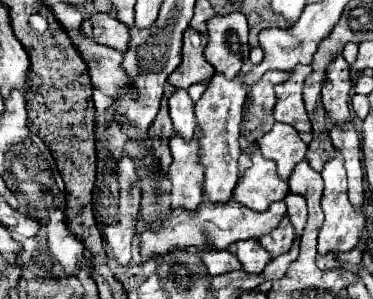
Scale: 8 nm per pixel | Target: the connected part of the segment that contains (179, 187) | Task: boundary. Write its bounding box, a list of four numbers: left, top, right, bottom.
[169,127,204,209]

